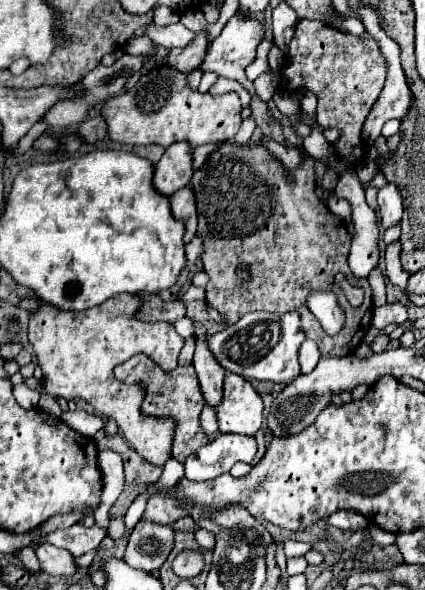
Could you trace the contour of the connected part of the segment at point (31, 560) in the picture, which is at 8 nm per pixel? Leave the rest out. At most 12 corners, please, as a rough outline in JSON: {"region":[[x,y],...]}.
{"region":[[32,547],[20,549],[16,557],[28,571],[38,573],[36,553]]}

